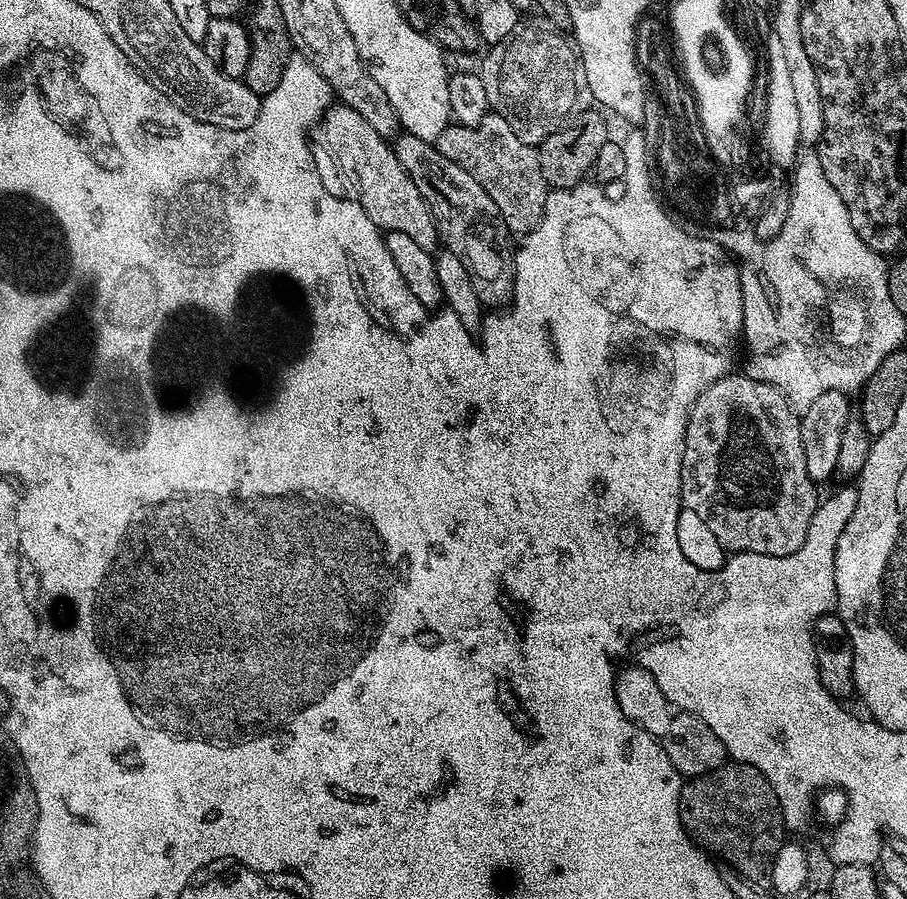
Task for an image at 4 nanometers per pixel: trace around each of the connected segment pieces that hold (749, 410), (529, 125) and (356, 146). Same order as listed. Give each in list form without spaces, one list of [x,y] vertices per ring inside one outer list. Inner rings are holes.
[[[746,374],[736,375],[723,376],[711,384],[690,410],[684,439],[680,492],[700,492],[700,496],[704,496],[708,512],[712,512],[712,516],[708,516],[708,524],[712,524],[712,532],[716,532],[724,544],[732,544],[732,554],[794,554],[794,550],[806,542],[818,503],[817,485],[806,474],[800,416],[789,408],[786,398],[778,389],[751,380]],[[731,428],[745,428],[748,440],[724,440],[724,432]]]
[[[532,24],[529,28],[524,27],[517,26],[512,35],[507,36],[505,40],[499,40],[487,49],[488,53],[485,54],[484,61],[481,62],[480,68],[478,67],[478,75],[486,88],[491,111],[506,118],[514,134],[518,134],[522,142],[538,146],[547,136],[560,132],[571,121],[589,111],[594,101],[590,94],[590,86],[586,82],[584,64],[580,61],[575,43],[565,33],[557,32],[551,26],[539,28],[538,25]]]
[[[341,102],[329,107],[324,114],[323,128],[324,140],[328,143],[337,166],[342,171],[349,172],[356,183],[355,199],[362,210],[366,210],[370,222],[374,222],[385,233],[398,231],[406,234],[414,238],[414,242],[418,242],[423,250],[435,253],[438,248],[438,233],[432,211],[430,206],[426,206],[422,194],[418,194],[418,186],[414,186],[410,174],[402,170],[402,162],[398,162],[395,147],[378,134],[356,110]]]

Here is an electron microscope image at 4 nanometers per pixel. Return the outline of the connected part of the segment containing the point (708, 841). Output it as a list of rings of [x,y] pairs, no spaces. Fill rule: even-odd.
[[[726,762],[718,766],[718,770],[685,779],[680,786],[678,810],[682,827],[697,845],[703,846],[709,853],[717,852],[723,863],[736,868],[740,875],[751,882],[759,882],[763,876],[765,879],[771,873],[775,856],[786,843],[784,815],[778,798],[762,770],[758,770],[753,764]]]

